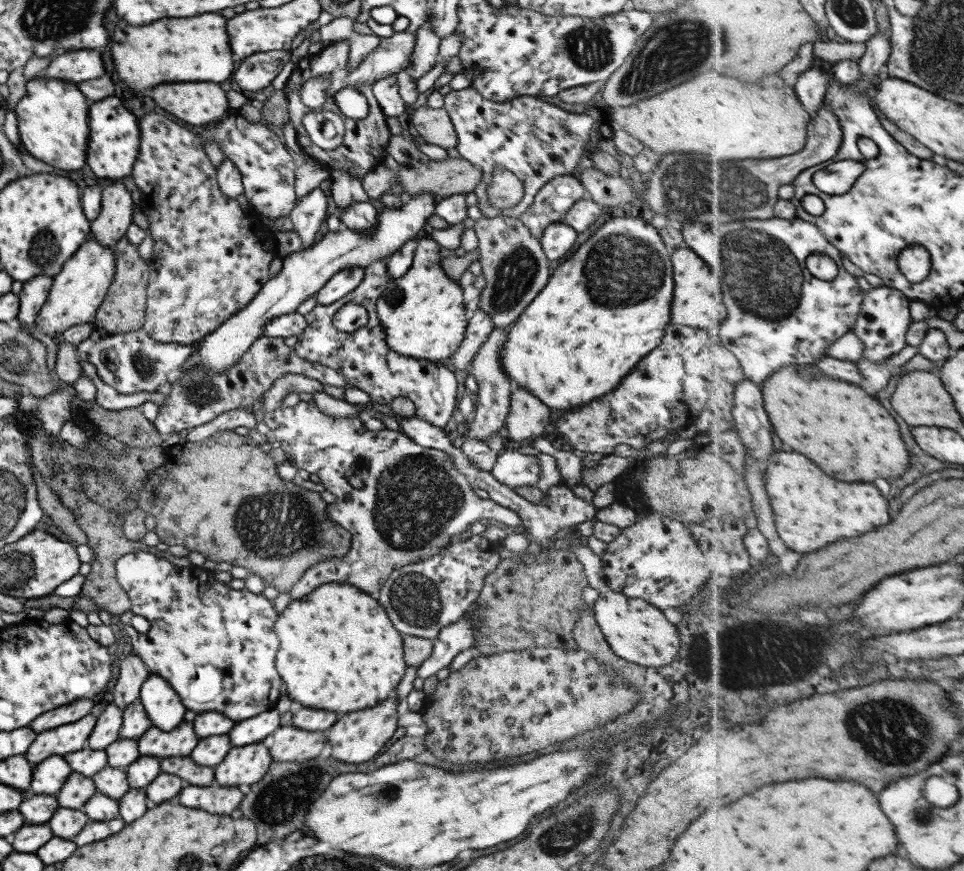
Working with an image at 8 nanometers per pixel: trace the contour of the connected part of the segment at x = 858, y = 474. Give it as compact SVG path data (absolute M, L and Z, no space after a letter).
M783 366L771 378L767 378L763 386L765 408L783 442L787 442L795 452L807 454L811 460L819 462L819 466L823 466L823 470L827 470L827 474L831 474L833 478L845 482L873 482L877 480L877 476L895 478L903 476L909 470L911 454L899 432L899 424L879 400L869 396L859 386L823 376L813 366L797 366Z

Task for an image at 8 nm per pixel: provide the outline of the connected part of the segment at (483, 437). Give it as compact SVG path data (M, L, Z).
M507 326L505 328L492 328L487 338L485 338L485 342L481 344L479 350L476 350L473 360L468 365L467 372L475 378L477 388L475 416L473 415L473 419L469 420L467 431L463 435L464 438L477 440L477 442L485 442L495 432L499 431L503 433L505 418L508 416L510 410L509 396L511 394L511 382L505 376L505 372L501 370L499 353L501 353L503 341L507 339L507 330Z

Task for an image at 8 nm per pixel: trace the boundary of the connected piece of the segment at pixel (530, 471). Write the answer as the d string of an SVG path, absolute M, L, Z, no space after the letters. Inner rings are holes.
M514 449L498 453L491 470L491 476L505 486L533 486L539 480L541 468L535 455L521 454Z

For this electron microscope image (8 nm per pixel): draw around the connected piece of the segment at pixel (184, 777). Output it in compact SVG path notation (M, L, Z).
M189 756L161 759L160 772L179 776L185 785L205 787L214 784L213 768L199 766Z

